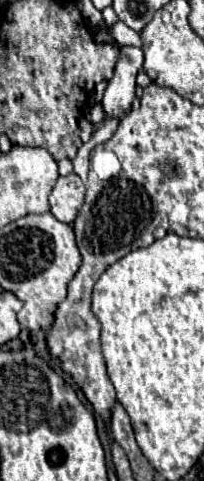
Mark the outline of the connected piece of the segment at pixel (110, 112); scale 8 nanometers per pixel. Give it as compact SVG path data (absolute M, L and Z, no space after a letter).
M122 47L120 59L110 79L106 93L102 97L102 109L106 119L122 119L132 107L134 89L136 89L136 75L142 69L144 55L138 47Z

